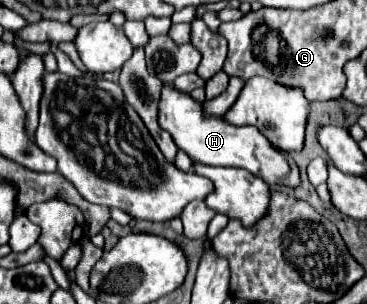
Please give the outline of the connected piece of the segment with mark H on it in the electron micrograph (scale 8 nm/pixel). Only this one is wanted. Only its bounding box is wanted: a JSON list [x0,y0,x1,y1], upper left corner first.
[159,86,301,188]

